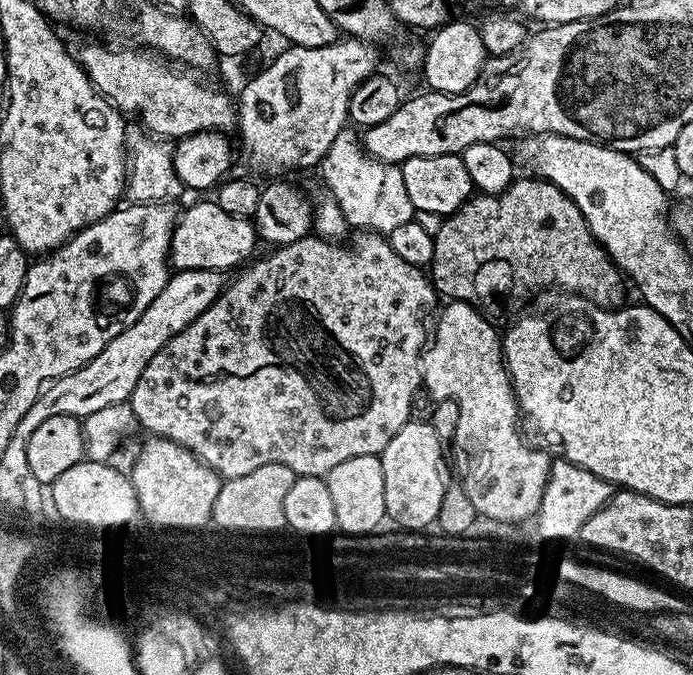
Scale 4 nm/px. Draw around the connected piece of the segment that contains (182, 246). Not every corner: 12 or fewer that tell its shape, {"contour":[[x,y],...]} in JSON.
{"contour":[[215,199],[179,213],[168,251],[176,270],[229,270],[253,259],[249,217]]}

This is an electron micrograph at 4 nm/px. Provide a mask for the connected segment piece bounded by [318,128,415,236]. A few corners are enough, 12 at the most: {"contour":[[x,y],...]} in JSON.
{"contour":[[345,128],[318,166],[349,227],[387,236],[415,208],[399,165]]}

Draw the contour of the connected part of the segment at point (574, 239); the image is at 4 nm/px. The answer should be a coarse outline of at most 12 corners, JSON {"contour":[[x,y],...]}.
{"contour":[[539,178],[442,220],[430,279],[484,306],[555,286],[603,308],[626,277]]}

